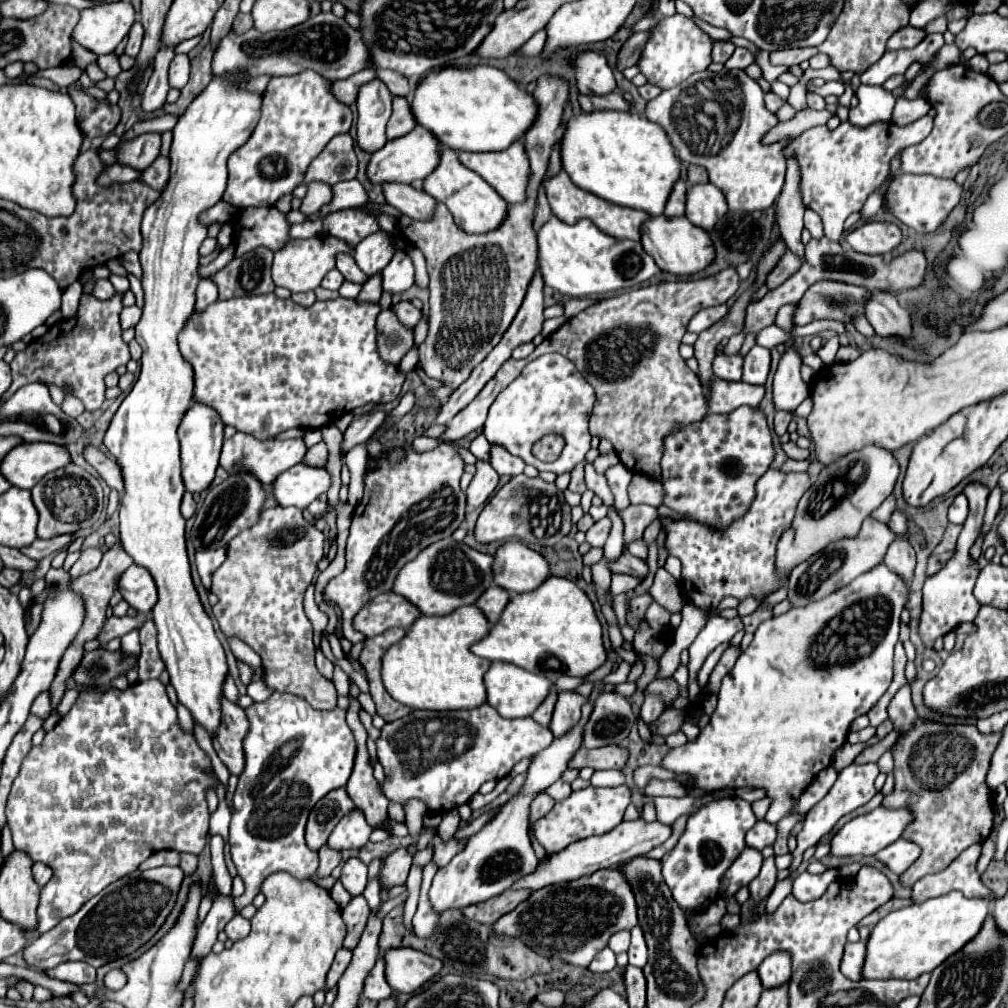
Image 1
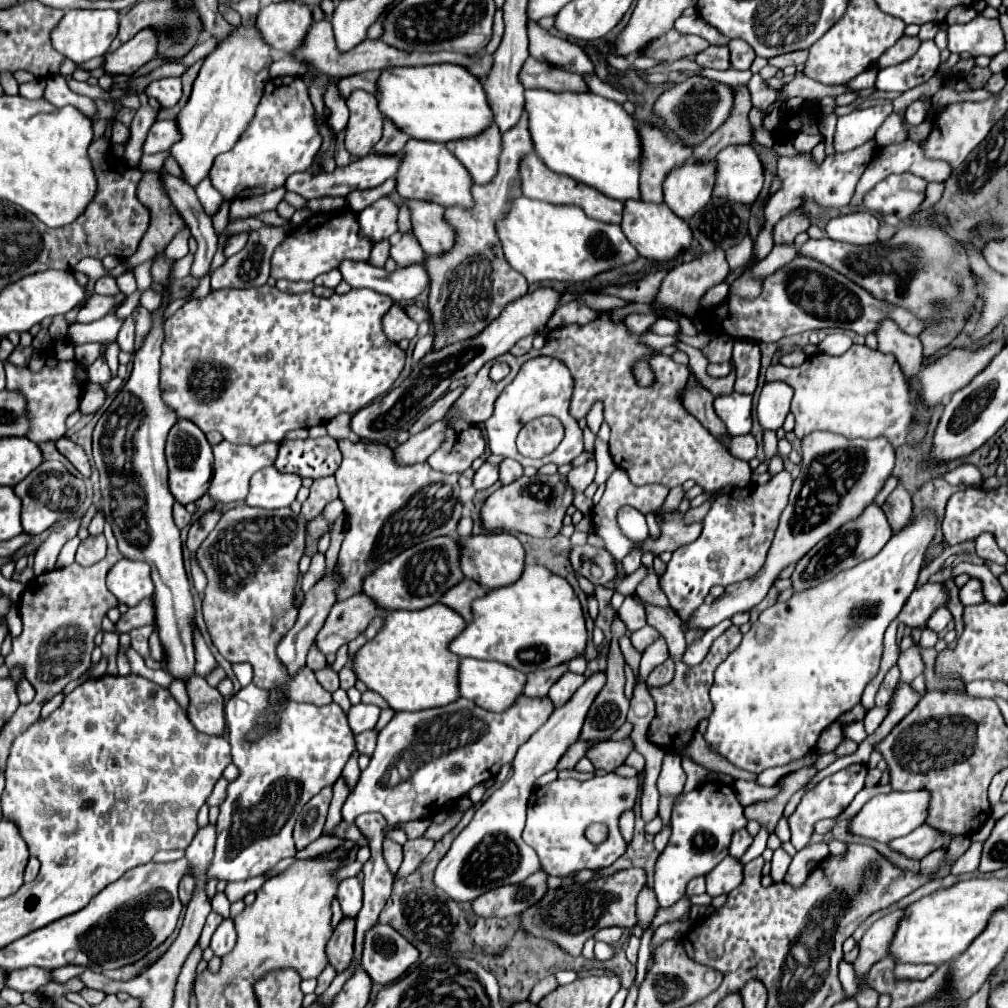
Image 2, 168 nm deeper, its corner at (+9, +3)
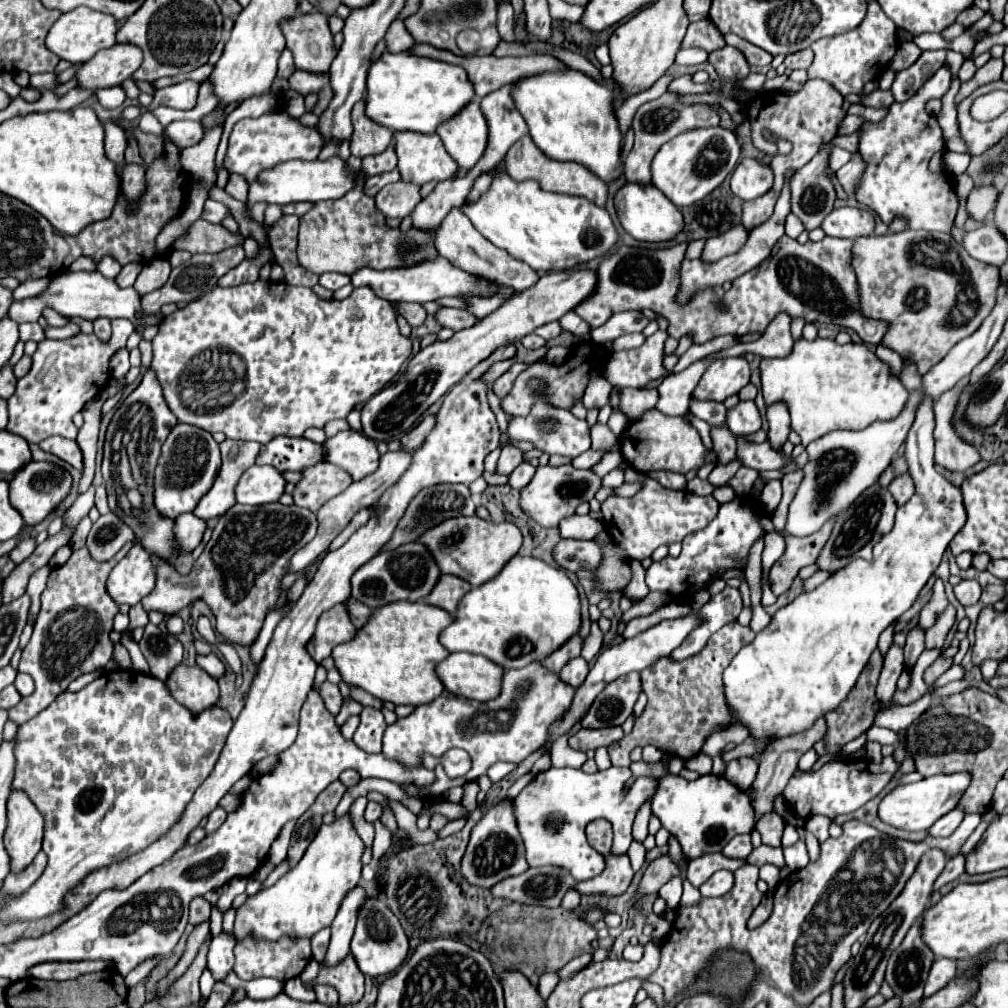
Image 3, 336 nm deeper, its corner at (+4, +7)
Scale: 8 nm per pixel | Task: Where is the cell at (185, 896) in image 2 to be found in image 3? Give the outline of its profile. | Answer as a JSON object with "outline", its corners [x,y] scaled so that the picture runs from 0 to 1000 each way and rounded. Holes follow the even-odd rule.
{"outline":[[[193,890],[188,896],[188,916],[195,918],[195,916],[207,912],[207,904],[209,904],[209,898],[201,890]]]}

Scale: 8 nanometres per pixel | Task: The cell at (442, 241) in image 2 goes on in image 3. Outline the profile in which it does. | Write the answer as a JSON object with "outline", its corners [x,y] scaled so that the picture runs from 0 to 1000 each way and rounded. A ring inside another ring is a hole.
{"outline":[[[449,205],[443,211],[443,215],[439,217],[439,221],[432,227],[430,241],[432,241],[434,251],[438,255],[441,255],[445,261],[453,263],[455,267],[489,277],[499,283],[505,283],[511,289],[525,287],[525,283],[529,283],[533,279],[533,271],[529,271],[529,267],[525,267],[525,263],[521,263],[517,259],[509,259],[509,255],[505,255],[499,247],[493,247],[487,239],[481,239],[481,235],[477,235],[477,231],[473,231],[473,227],[465,219],[465,215],[461,215],[461,211],[455,205]]]}

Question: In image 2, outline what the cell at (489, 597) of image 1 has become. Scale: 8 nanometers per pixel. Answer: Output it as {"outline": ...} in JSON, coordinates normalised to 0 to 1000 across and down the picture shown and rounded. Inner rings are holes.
{"outline":[[[456,576],[456,580],[450,580],[448,584],[444,584],[444,588],[440,588],[440,592],[437,594],[437,598],[440,598],[442,602],[450,604],[454,610],[458,610],[458,614],[462,618],[468,616],[468,606],[466,606],[466,598],[474,592],[480,592],[482,584],[476,582],[472,576]]]}

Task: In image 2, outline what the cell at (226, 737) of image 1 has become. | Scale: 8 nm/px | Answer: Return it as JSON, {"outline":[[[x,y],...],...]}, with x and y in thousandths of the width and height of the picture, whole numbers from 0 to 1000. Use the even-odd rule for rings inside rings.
{"outline":[[[190,670],[185,676],[185,686],[188,691],[185,709],[190,719],[206,729],[220,729],[224,721],[222,713],[222,693],[216,684],[208,682],[202,672]]]}

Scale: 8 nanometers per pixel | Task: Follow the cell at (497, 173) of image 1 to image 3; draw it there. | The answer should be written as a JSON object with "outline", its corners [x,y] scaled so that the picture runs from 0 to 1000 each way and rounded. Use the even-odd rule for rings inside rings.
{"outline":[[[471,98],[465,108],[459,108],[449,120],[441,120],[438,128],[434,128],[443,152],[455,162],[457,168],[467,170],[483,148],[485,126],[483,118]]]}

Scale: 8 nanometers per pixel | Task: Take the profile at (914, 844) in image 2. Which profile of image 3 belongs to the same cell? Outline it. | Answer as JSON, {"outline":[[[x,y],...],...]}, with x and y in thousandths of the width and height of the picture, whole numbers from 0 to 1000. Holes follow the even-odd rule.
{"outline":[[[945,803],[939,809],[936,809],[926,820],[922,820],[920,828],[924,828],[924,830],[941,830],[951,820],[955,811],[957,811],[957,807],[953,807],[951,803]]]}

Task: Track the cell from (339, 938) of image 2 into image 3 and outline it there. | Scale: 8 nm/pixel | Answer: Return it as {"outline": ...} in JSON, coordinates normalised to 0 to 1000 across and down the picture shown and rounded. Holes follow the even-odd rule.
{"outline":[[[346,945],[346,949],[342,949],[334,957],[318,957],[315,969],[304,980],[312,981],[314,975],[330,977],[336,983],[336,995],[346,997],[360,989],[360,973],[362,967],[354,959],[350,945]]]}

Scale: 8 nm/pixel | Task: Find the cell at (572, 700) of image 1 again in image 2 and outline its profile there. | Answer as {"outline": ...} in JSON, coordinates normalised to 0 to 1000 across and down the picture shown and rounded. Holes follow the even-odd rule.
{"outline":[[[562,666],[562,668],[548,680],[544,691],[550,695],[552,701],[556,701],[556,699],[560,699],[560,697],[569,689],[569,686],[571,686],[579,676],[581,676],[579,670],[571,670],[571,668],[567,668],[567,666]]]}

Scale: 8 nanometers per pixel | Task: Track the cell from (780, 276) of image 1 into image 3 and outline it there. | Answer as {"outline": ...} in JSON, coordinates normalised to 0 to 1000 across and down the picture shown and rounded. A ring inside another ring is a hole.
{"outline":[[[822,150],[811,152],[799,166],[785,174],[785,211],[791,213],[797,223],[814,223],[814,219],[826,209],[828,188],[818,174]]]}

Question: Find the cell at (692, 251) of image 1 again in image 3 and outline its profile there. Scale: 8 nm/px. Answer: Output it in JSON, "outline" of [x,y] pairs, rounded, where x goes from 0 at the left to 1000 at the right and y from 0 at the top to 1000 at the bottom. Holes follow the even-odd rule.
{"outline":[[[620,182],[610,193],[610,207],[616,225],[632,239],[658,241],[668,239],[678,229],[678,215],[674,205],[670,205],[652,186]]]}

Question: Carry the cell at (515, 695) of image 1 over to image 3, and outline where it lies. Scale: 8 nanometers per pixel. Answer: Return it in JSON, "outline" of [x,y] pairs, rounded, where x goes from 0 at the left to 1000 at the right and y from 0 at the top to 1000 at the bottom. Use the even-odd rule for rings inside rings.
{"outline":[[[447,648],[445,654],[434,660],[434,670],[443,686],[479,697],[497,688],[499,668],[501,664],[497,664],[497,660],[465,648]]]}

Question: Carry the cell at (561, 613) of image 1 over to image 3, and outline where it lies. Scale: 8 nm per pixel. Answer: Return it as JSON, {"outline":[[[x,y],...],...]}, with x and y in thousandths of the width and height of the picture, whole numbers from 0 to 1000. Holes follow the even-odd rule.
{"outline":[[[511,553],[511,557],[505,557],[505,563],[501,563],[493,572],[489,572],[489,576],[483,576],[481,580],[477,582],[469,582],[459,594],[457,594],[457,600],[451,608],[451,616],[441,624],[438,626],[436,630],[436,636],[441,644],[445,644],[447,648],[451,646],[463,646],[463,648],[471,648],[471,650],[481,650],[483,654],[495,658],[497,662],[501,664],[515,664],[515,662],[521,662],[529,656],[539,656],[541,652],[545,652],[549,646],[553,646],[561,636],[564,636],[568,630],[572,630],[576,626],[576,596],[574,596],[574,586],[572,582],[566,578],[566,574],[561,570],[559,564],[551,564],[547,561],[543,561],[541,557],[537,555],[531,555],[531,553]]]}

